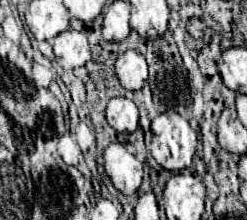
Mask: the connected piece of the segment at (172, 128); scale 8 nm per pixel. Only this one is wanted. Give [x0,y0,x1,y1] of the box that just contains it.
[150,110,198,172]

